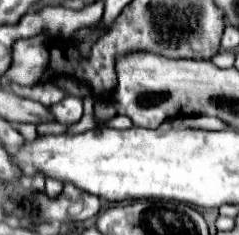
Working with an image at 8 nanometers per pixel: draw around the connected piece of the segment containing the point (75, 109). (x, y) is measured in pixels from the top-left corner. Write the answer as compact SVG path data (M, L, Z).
M67 95L63 101L59 101L57 105L51 105L49 107L49 113L53 115L53 119L57 123L77 123L83 115L83 101L79 97L73 97L73 95Z

